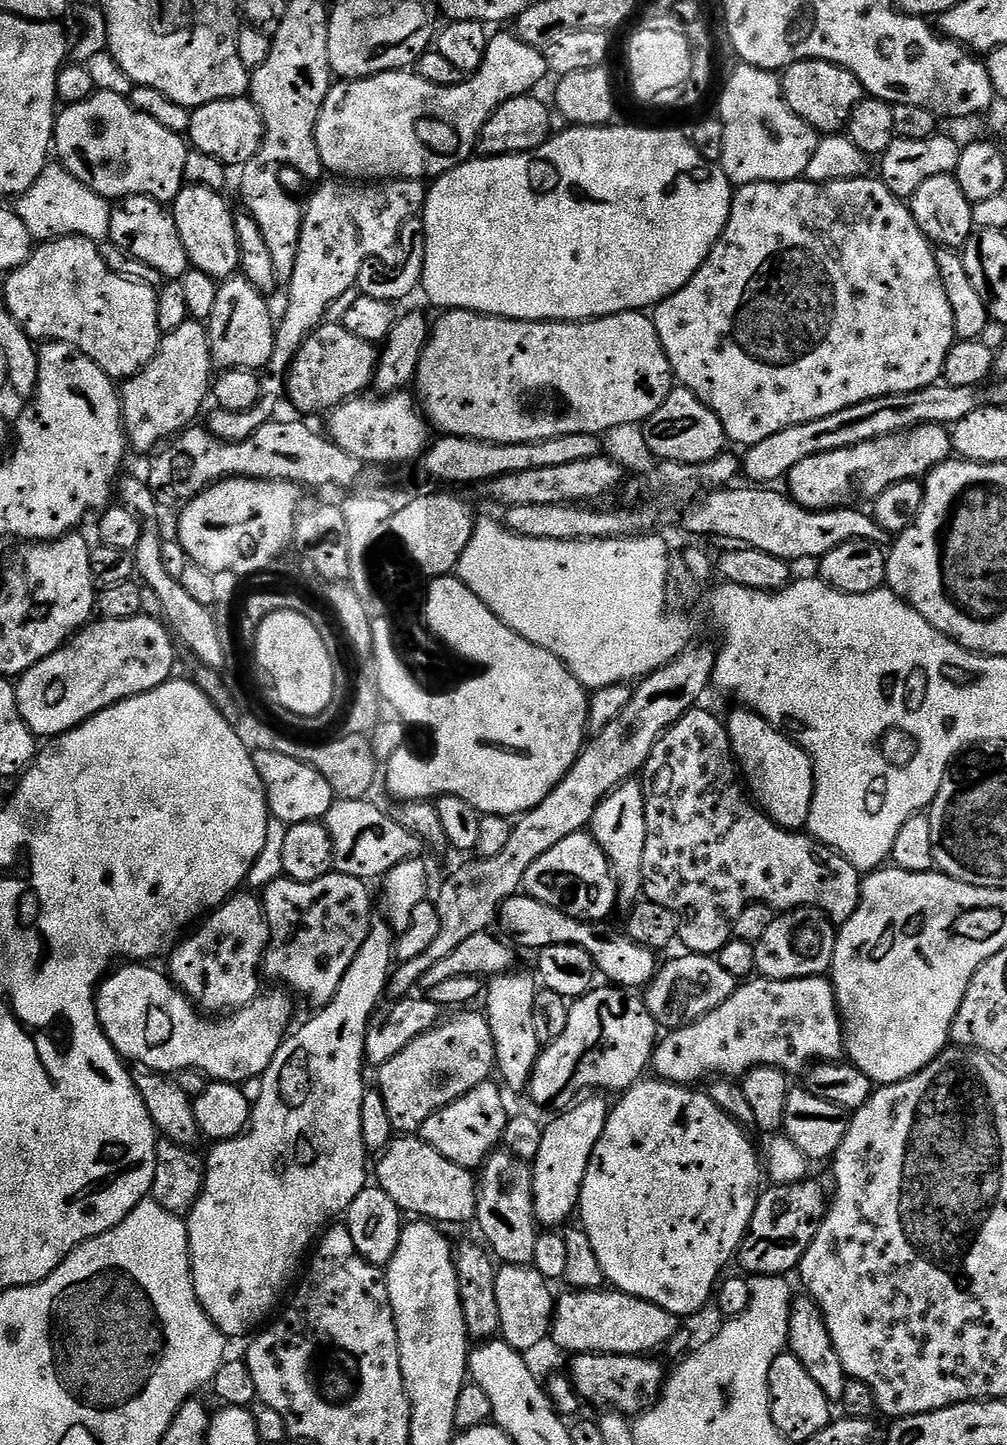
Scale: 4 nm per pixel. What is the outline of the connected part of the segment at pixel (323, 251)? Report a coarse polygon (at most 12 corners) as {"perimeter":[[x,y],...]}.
{"perimeter":[[422,180],[317,183],[260,401],[212,410],[237,444],[277,415],[330,302],[423,213]]}

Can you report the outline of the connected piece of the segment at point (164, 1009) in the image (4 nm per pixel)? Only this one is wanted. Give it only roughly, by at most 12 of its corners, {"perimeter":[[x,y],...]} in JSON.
{"perimeter":[[109,971],[100,1024],[125,1061],[213,1081],[263,1077],[293,997],[207,1020],[163,971]]}

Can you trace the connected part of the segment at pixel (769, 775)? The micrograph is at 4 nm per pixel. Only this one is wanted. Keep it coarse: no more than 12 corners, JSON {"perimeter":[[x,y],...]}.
{"perimeter":[[726,716],[732,755],[761,812],[807,829],[814,766],[766,718]]}

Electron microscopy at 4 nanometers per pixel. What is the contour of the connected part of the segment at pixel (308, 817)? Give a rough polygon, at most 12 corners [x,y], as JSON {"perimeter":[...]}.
{"perimeter":[[252,752],[273,821],[323,821],[330,782],[306,762]]}

